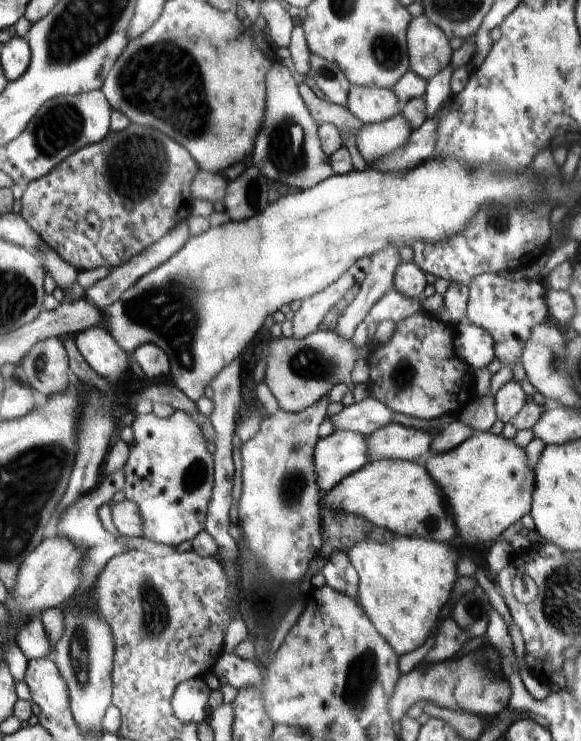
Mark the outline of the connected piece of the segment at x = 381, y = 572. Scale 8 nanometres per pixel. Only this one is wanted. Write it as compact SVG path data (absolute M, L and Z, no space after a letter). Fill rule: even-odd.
M395 536L389 544L377 544L373 540L365 538L357 546L353 546L347 552L347 556L359 578L355 598L359 600L359 604L363 604L363 612L371 618L375 628L379 628L379 632L383 632L383 636L387 636L387 640L391 640L391 648L395 648L395 652L399 652L399 654L407 654L407 652L419 648L425 642L431 626L437 620L441 606L447 602L449 592L453 588L455 554L445 544L437 544L437 542L421 540L421 538Z

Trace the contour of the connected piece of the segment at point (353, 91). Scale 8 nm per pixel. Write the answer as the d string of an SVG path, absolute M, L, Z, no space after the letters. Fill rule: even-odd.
M351 86L345 108L363 124L379 124L397 116L397 96L393 90Z

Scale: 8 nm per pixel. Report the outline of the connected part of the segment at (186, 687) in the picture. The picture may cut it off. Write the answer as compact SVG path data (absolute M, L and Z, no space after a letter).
M201 678L183 682L173 698L175 714L185 724L209 722L211 716L209 702L211 702L211 690L205 682L201 682Z

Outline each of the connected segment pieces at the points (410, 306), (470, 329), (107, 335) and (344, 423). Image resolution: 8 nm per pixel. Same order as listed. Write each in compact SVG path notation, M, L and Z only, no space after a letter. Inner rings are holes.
M391 288L367 314L367 322L375 322L379 324L381 320L393 320L393 322L401 322L407 320L409 316L415 316L421 310L419 300L407 298L405 294L397 292L395 288Z
M461 322L461 324L457 326L457 332L459 332L459 334L455 336L455 350L457 350L457 354L461 356L461 360L467 362L467 364L471 364L473 370L477 370L477 368L487 368L487 364L495 358L495 342L493 342L493 338L491 338L483 328L471 326L471 324L467 324L467 322Z
M97 326L85 330L77 336L77 346L83 352L87 364L111 382L117 382L129 368L129 352L119 344L119 340L105 328Z
M369 396L367 400L361 400L357 404L343 406L335 416L327 416L327 420L333 422L335 430L357 432L361 436L369 436L377 432L379 428L393 424L391 416L393 416L391 408L387 408L385 404Z

